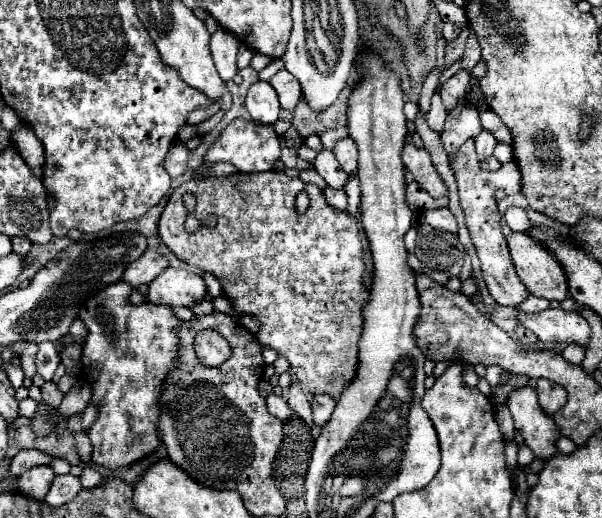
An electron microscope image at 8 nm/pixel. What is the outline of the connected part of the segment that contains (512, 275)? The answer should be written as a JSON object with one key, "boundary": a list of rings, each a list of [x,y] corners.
{"boundary":[[[468,140],[456,154],[456,158],[450,162],[450,168],[456,176],[458,182],[458,192],[460,192],[460,202],[462,202],[462,210],[466,216],[466,226],[470,230],[470,238],[472,244],[476,246],[478,258],[482,262],[482,276],[484,282],[488,286],[490,296],[502,304],[502,306],[520,306],[530,292],[526,290],[526,286],[520,282],[508,246],[506,246],[506,236],[500,230],[500,214],[498,214],[498,206],[496,206],[496,190],[502,188],[508,196],[514,196],[520,192],[520,170],[516,164],[504,164],[504,168],[496,170],[496,172],[486,172],[480,168],[476,152],[474,152],[474,140]]]}

